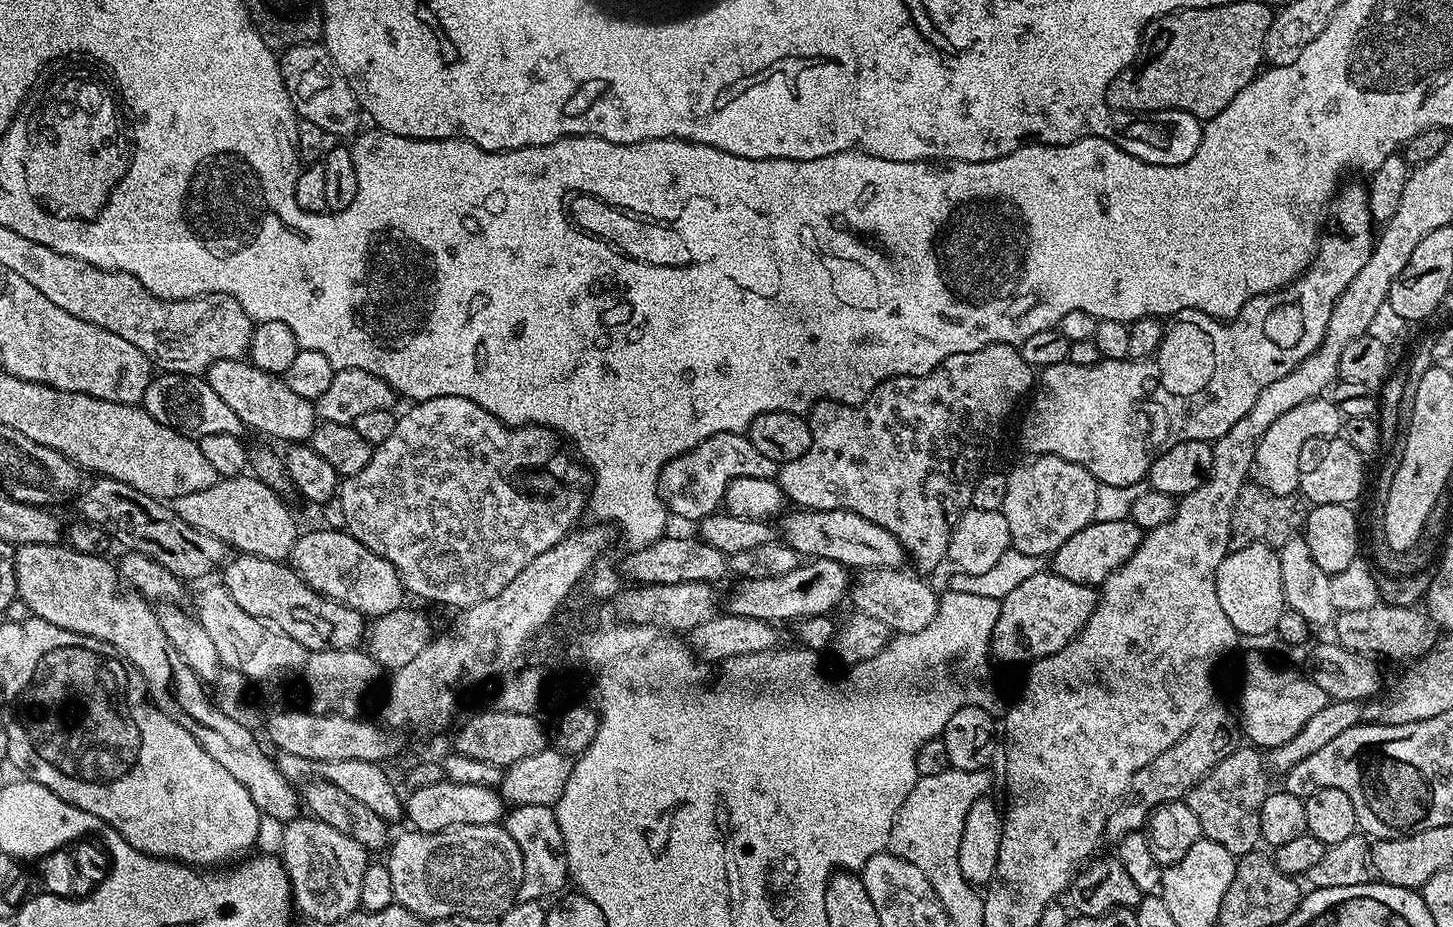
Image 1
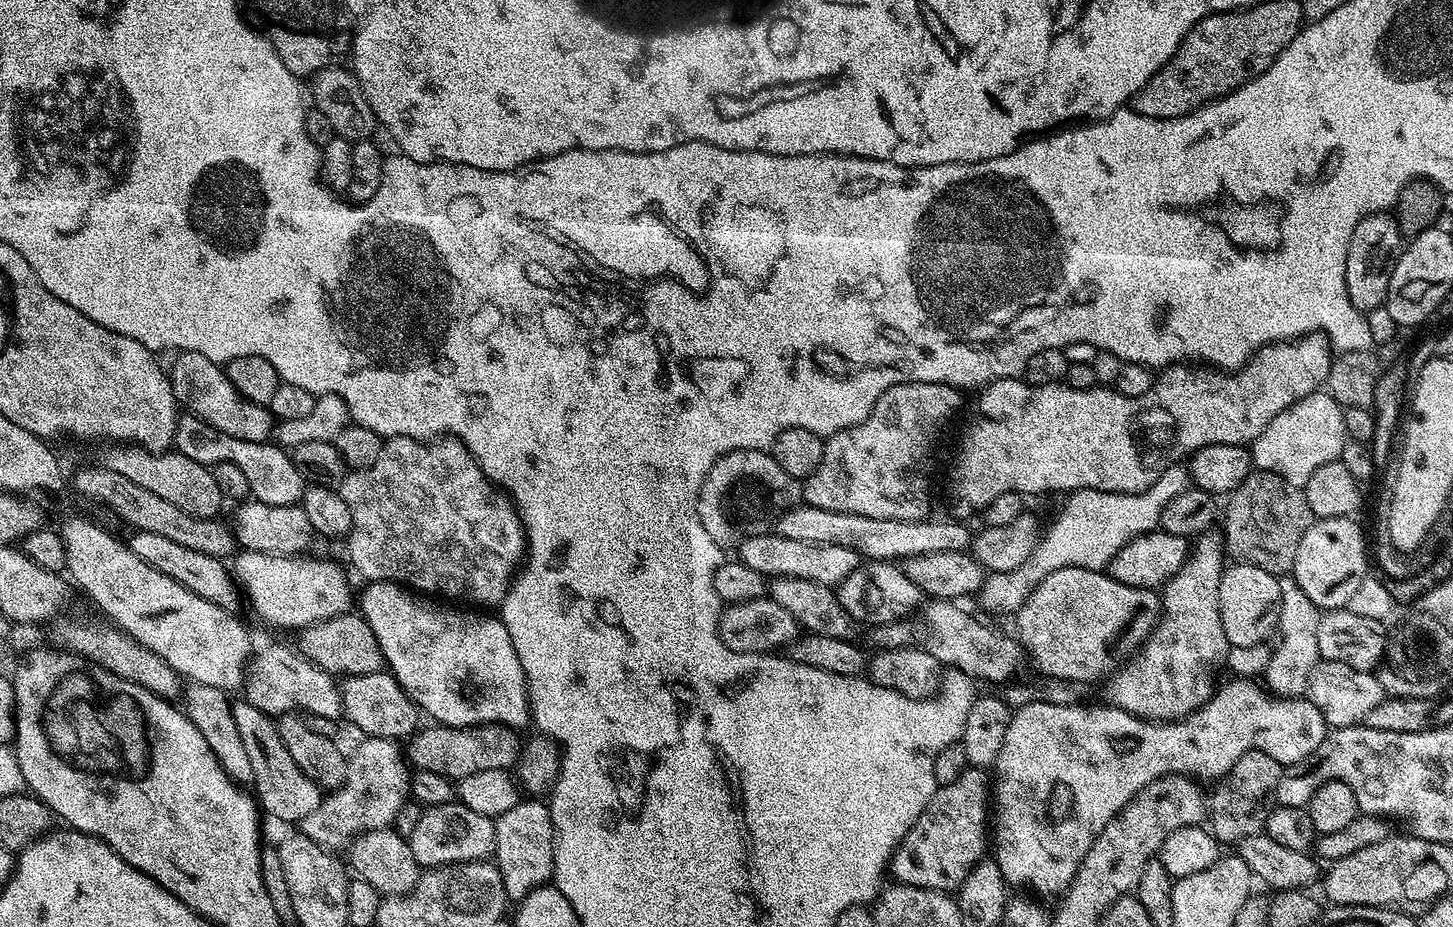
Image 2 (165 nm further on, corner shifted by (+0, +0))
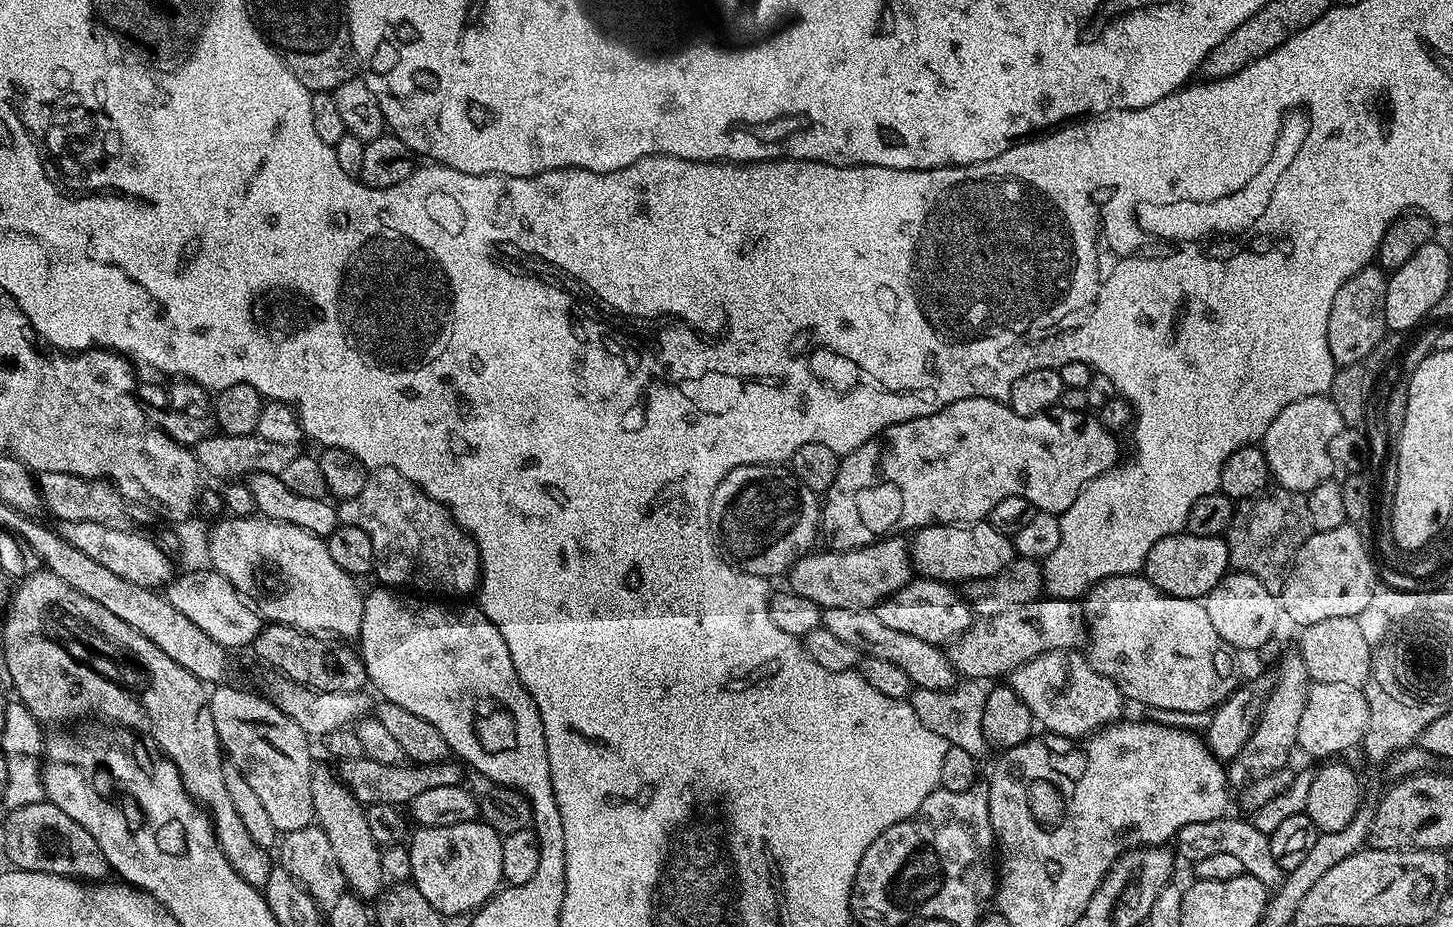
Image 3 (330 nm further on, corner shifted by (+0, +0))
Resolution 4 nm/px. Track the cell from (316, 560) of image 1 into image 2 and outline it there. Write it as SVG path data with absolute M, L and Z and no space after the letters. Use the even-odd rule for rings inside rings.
M240 550L231 557L230 571L239 591L248 595L252 612L264 624L272 628L296 628L303 630L322 620L347 613L354 604L354 592L348 585L348 576L332 560L315 560L312 554L279 556L277 552L249 552Z

